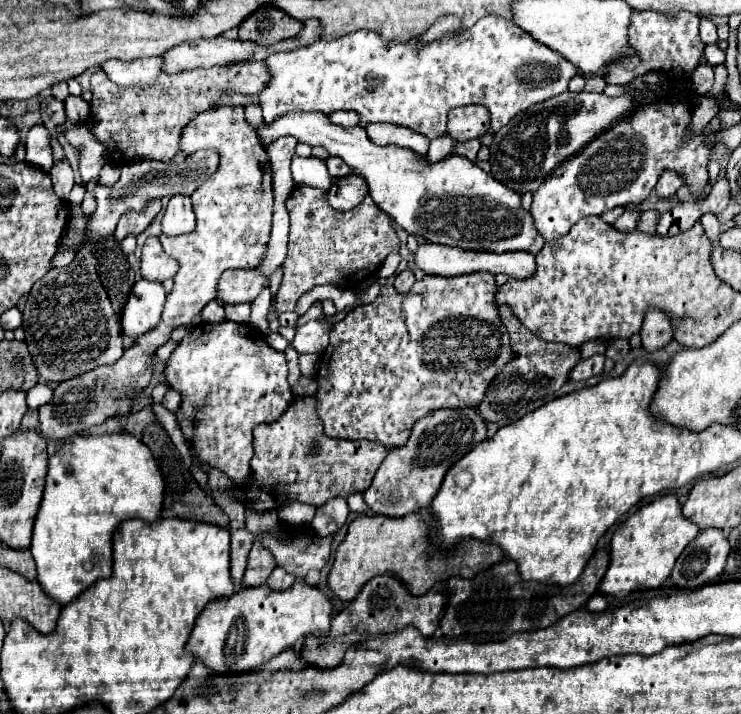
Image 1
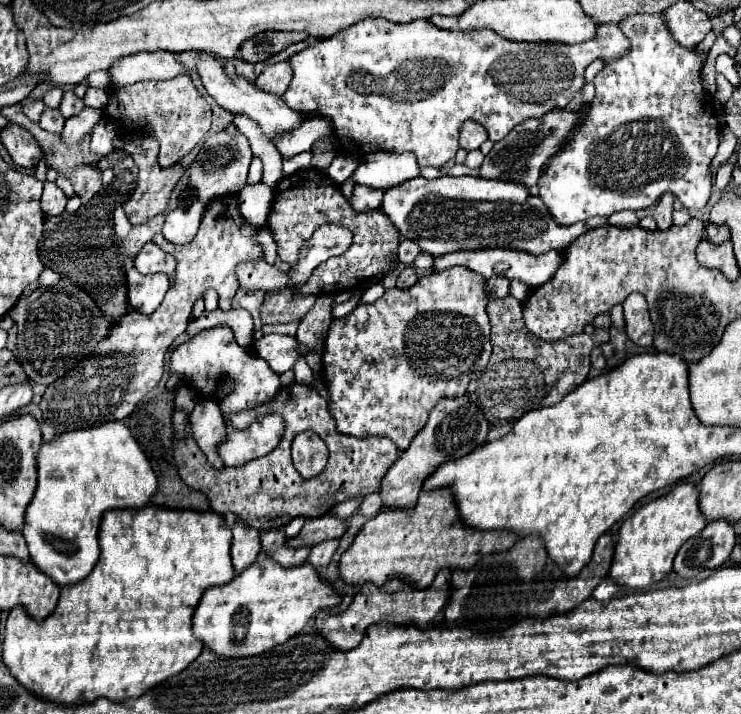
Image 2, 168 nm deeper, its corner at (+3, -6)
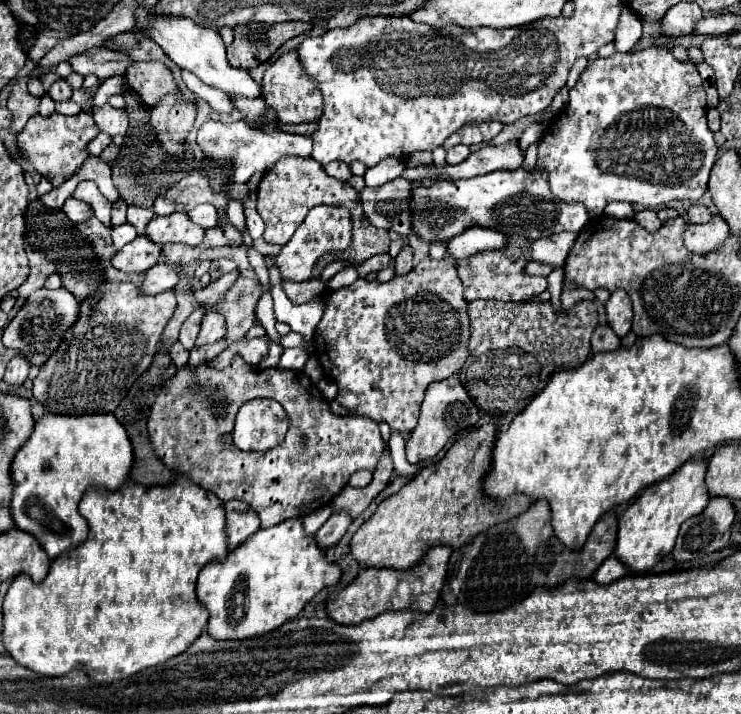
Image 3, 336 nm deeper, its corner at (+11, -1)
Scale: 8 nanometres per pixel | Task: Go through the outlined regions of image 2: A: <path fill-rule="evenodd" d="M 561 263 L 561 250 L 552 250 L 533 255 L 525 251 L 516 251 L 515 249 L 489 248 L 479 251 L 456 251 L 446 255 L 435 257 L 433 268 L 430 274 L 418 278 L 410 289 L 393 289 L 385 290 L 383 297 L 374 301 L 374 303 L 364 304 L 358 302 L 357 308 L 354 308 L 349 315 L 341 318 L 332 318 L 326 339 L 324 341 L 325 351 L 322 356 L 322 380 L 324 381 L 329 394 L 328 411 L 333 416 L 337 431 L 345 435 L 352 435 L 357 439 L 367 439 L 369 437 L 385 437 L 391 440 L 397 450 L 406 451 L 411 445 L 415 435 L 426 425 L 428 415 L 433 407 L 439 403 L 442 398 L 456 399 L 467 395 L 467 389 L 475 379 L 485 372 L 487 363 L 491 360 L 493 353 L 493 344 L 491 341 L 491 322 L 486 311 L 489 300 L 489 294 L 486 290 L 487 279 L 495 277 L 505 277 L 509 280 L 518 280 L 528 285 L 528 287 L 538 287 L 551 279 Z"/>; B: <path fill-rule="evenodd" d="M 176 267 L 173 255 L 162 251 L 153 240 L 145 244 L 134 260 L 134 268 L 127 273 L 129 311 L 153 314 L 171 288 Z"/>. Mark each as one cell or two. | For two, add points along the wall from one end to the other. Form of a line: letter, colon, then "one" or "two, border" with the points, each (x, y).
A: two, border (431, 271), (461, 265), (476, 271), (485, 280)
B: two, border (133, 268), (142, 274), (163, 272), (171, 279)

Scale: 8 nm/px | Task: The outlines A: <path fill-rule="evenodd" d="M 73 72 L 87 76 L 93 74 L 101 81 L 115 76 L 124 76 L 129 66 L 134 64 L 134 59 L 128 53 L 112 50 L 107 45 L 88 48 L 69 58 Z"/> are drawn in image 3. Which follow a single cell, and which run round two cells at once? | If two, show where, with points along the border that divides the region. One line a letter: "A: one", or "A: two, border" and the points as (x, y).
A: one

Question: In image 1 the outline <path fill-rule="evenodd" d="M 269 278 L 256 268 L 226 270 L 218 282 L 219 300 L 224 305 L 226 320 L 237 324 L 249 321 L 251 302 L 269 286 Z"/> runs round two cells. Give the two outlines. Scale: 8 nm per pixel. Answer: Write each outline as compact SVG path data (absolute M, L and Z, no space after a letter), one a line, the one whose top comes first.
M256 268L228 269L218 282L219 300L228 304L251 304L269 286L269 278Z
M248 302L237 304L223 303L223 305L226 312L226 320L234 321L237 324L241 324L242 321L249 321L251 304L248 304Z

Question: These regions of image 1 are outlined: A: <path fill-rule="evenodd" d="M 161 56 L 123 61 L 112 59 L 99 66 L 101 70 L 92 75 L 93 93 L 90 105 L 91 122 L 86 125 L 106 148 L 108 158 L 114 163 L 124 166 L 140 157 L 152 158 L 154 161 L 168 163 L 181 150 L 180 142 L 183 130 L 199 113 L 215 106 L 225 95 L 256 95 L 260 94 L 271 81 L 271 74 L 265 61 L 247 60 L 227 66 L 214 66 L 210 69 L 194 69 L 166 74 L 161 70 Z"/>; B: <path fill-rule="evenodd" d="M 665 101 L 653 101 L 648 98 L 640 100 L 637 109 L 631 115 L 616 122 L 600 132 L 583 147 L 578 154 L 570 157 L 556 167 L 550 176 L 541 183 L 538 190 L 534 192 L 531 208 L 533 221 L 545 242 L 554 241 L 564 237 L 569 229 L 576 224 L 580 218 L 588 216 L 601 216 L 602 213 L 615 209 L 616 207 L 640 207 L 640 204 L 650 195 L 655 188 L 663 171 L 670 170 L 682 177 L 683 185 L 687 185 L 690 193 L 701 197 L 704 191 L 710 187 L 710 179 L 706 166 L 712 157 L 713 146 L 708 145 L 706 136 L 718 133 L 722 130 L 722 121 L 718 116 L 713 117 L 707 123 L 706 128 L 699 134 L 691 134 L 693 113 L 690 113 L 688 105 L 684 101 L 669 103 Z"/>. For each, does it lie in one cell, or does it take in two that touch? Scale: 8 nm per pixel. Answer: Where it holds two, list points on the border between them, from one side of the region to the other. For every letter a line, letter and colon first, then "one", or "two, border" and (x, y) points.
A: two, border (101, 69), (110, 80), (117, 84), (151, 83), (163, 72)
B: one

